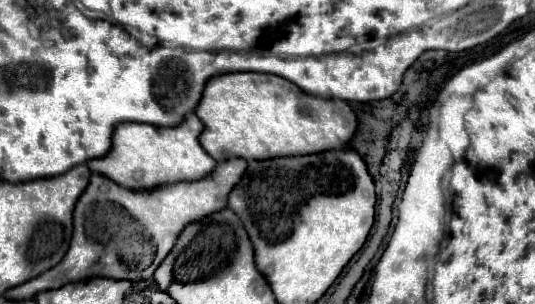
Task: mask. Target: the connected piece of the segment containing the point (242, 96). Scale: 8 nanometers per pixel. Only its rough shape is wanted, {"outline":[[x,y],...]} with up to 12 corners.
{"outline":[[260,72],[212,76],[194,112],[218,162],[346,146],[346,102]]}

